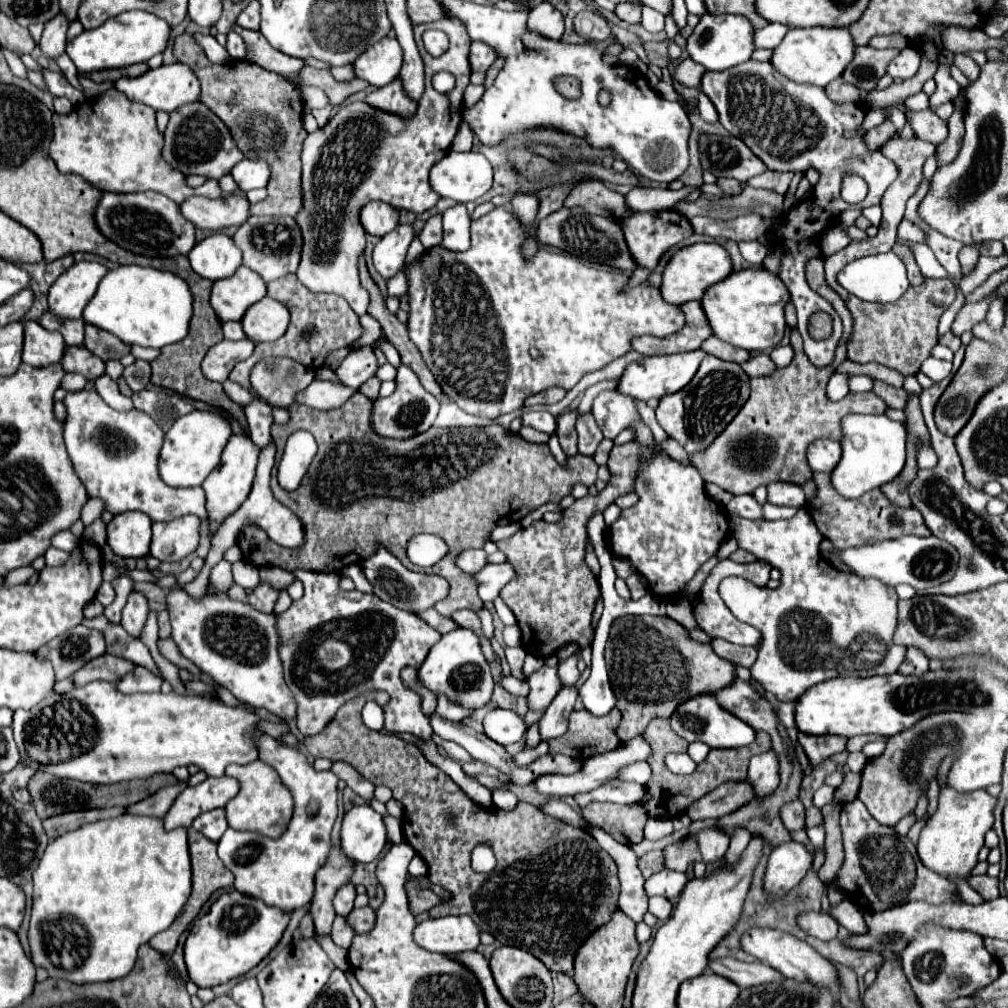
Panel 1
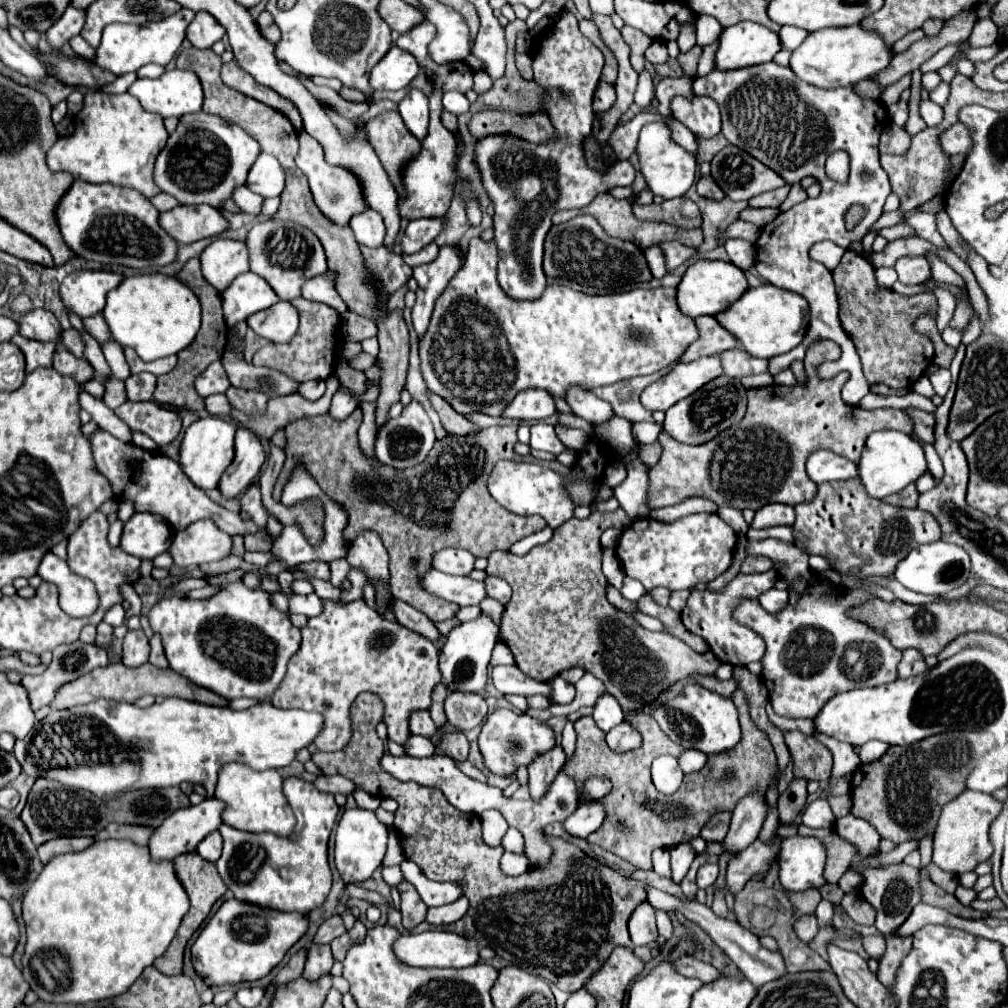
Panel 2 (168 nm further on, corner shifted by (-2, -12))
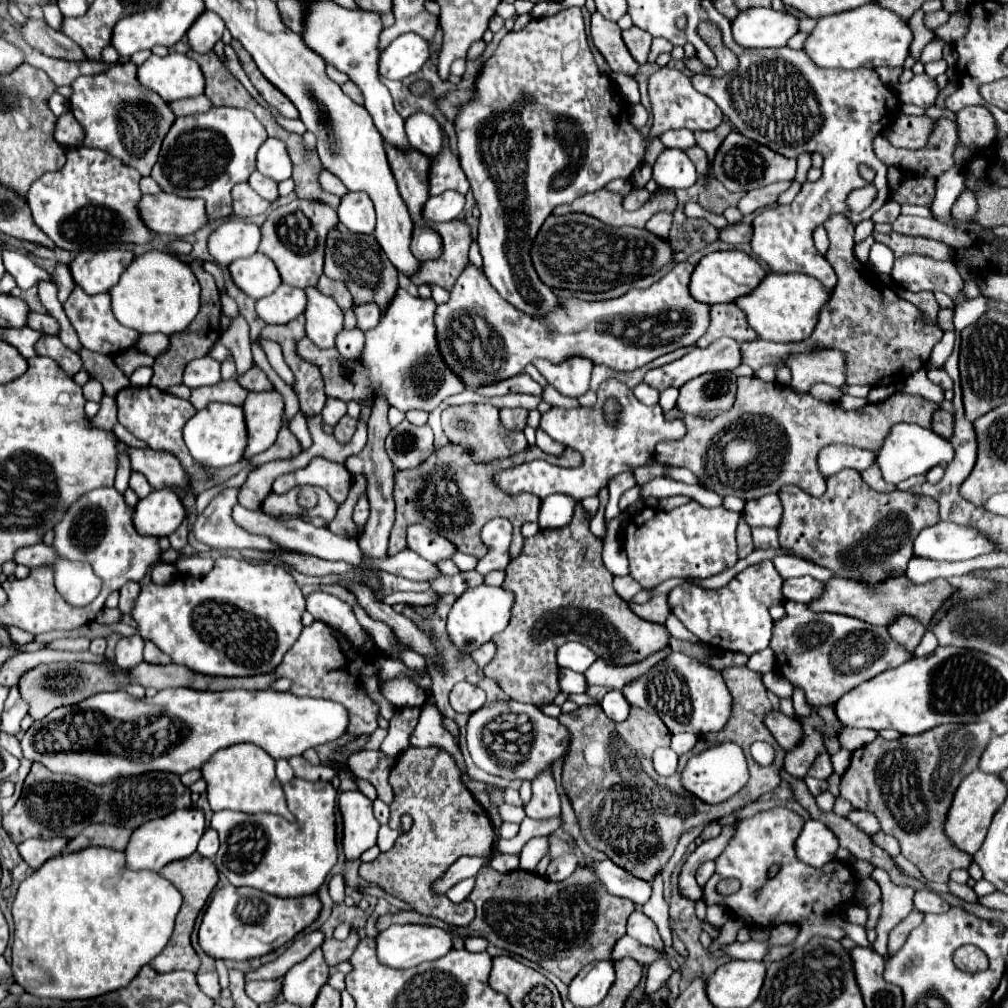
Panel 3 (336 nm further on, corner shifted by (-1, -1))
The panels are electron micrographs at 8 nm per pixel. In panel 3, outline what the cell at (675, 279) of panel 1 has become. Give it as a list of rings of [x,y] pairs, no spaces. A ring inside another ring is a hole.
[[[731,249],[731,251],[717,251],[717,253],[707,253],[699,265],[695,267],[693,271],[693,277],[691,277],[691,295],[697,299],[697,301],[703,301],[707,305],[713,305],[713,303],[725,303],[721,299],[727,299],[727,301],[735,301],[743,295],[749,295],[763,279],[765,279],[765,269],[759,265],[759,261],[755,261],[753,257],[749,257],[747,253],[739,251],[739,249]]]

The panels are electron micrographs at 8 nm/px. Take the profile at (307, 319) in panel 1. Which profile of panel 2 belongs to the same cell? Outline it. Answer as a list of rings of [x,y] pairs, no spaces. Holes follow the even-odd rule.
[[[294,298],[292,304],[294,304],[294,308],[300,314],[300,328],[298,328],[296,336],[288,344],[264,346],[262,350],[258,350],[254,354],[252,364],[254,366],[276,368],[276,370],[292,376],[294,380],[300,380],[300,382],[306,382],[306,380],[326,380],[334,372],[334,368],[336,368],[342,318],[340,318],[340,314],[334,308],[330,308],[326,304],[320,304],[320,302]]]

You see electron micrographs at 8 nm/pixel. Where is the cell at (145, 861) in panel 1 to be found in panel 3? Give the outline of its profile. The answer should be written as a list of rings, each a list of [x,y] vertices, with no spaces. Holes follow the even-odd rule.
[[[91,847],[91,849],[83,849],[79,853],[53,857],[49,861],[45,861],[43,867],[33,871],[27,877],[27,881],[23,881],[23,885],[19,885],[19,893],[17,893],[17,897],[13,901],[13,909],[11,909],[13,923],[15,923],[11,969],[13,969],[15,983],[19,983],[29,995],[47,997],[47,999],[63,999],[63,1001],[93,999],[93,997],[99,997],[99,995],[105,995],[109,991],[117,991],[117,989],[125,987],[143,965],[147,965],[153,957],[157,957],[163,951],[163,947],[167,945],[167,941],[173,933],[173,923],[175,923],[175,917],[177,917],[179,907],[181,907],[181,893],[167,879],[163,879],[159,873],[131,873],[131,871],[127,871],[127,873],[117,877],[119,869],[123,869],[123,851]]]

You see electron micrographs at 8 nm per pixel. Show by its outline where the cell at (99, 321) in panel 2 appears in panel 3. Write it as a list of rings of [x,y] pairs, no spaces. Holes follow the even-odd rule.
[[[75,285],[73,293],[69,295],[69,299],[63,303],[63,309],[81,341],[81,345],[89,351],[95,353],[103,353],[103,355],[117,355],[129,347],[133,347],[139,339],[139,333],[135,329],[127,329],[123,327],[113,311],[111,311],[111,299],[109,293],[101,293],[101,295],[87,295],[79,285]]]

